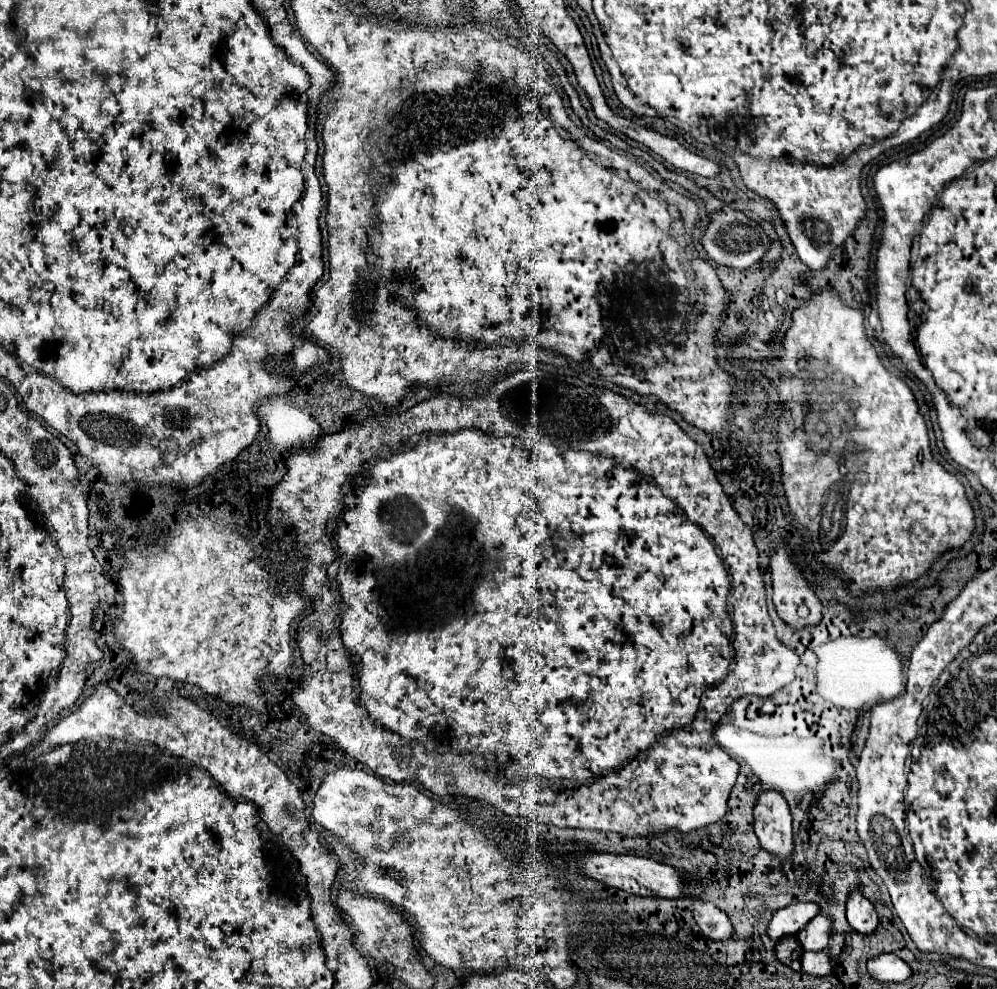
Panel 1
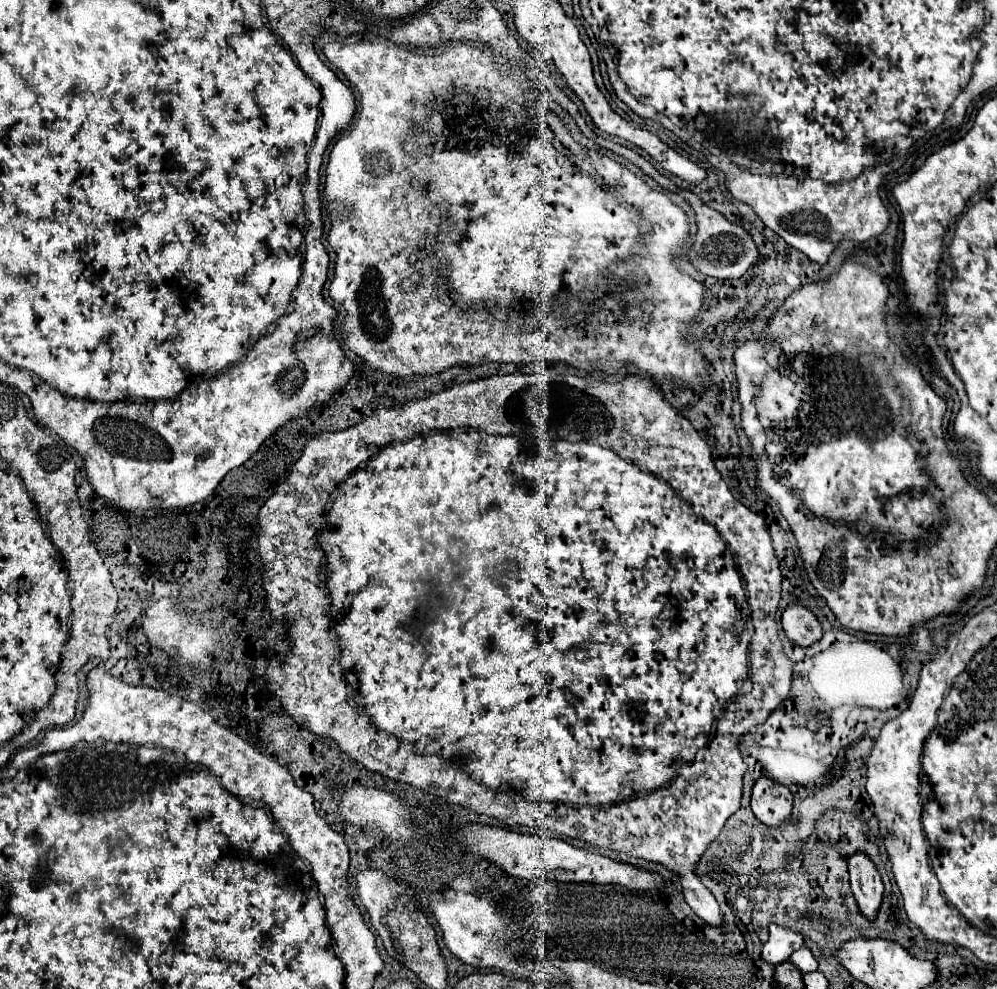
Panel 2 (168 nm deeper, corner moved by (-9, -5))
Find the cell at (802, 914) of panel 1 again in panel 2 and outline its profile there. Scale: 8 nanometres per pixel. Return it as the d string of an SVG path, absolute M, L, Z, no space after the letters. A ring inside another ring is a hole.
M769 925L769 941L761 949L761 957L769 965L779 965L791 957L793 951L797 951L803 945L801 933L781 927L781 925Z

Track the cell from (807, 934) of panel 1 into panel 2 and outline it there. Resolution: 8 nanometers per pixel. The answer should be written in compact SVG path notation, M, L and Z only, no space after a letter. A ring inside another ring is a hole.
M801 947L797 949L791 959L789 959L801 973L811 973L811 971L817 971L817 961L813 957L813 953L807 949L807 947Z

